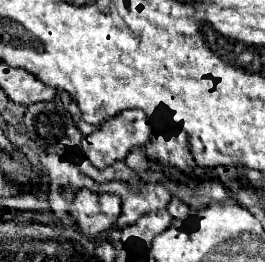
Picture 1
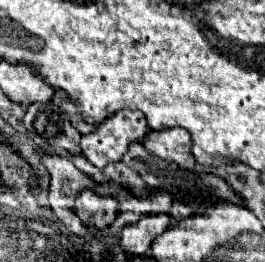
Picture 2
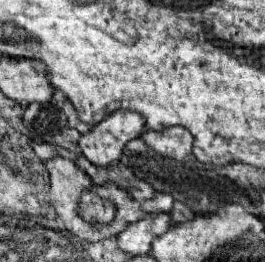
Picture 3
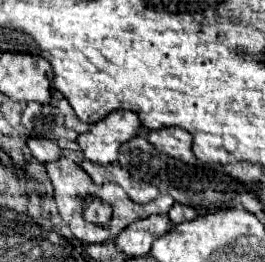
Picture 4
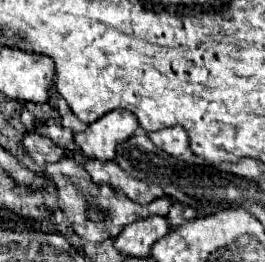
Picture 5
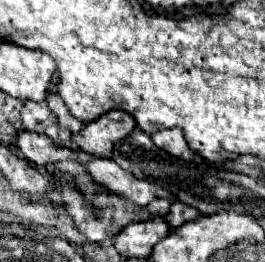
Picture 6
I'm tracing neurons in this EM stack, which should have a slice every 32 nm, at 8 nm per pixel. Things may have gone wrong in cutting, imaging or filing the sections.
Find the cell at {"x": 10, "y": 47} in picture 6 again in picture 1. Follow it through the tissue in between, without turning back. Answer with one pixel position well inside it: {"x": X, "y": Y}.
{"x": 22, "y": 86}

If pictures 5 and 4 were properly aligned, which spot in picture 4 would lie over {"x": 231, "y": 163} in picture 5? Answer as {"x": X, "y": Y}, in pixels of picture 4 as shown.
{"x": 231, "y": 163}

